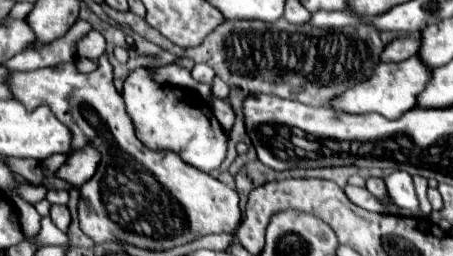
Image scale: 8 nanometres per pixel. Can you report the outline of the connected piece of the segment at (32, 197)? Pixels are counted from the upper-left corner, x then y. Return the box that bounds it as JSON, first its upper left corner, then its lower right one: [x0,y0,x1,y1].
[18,183,47,205]

